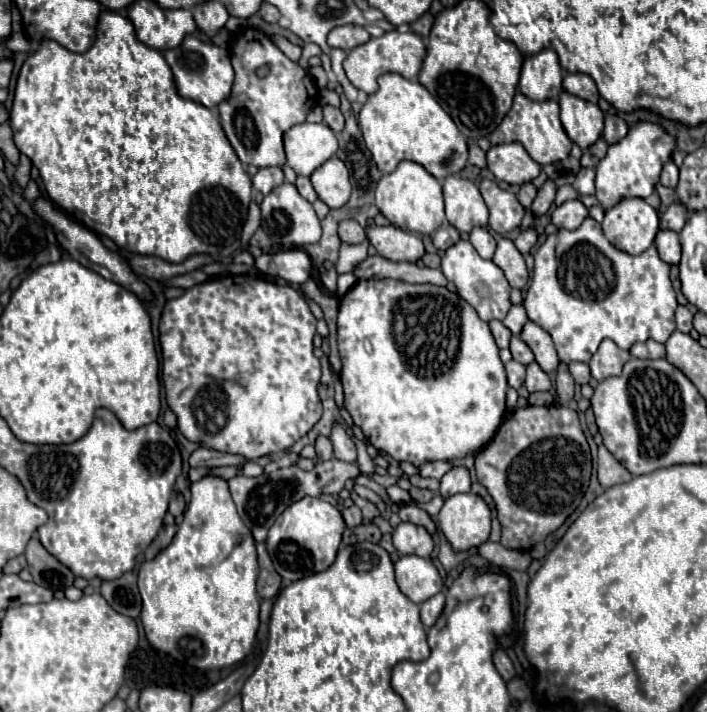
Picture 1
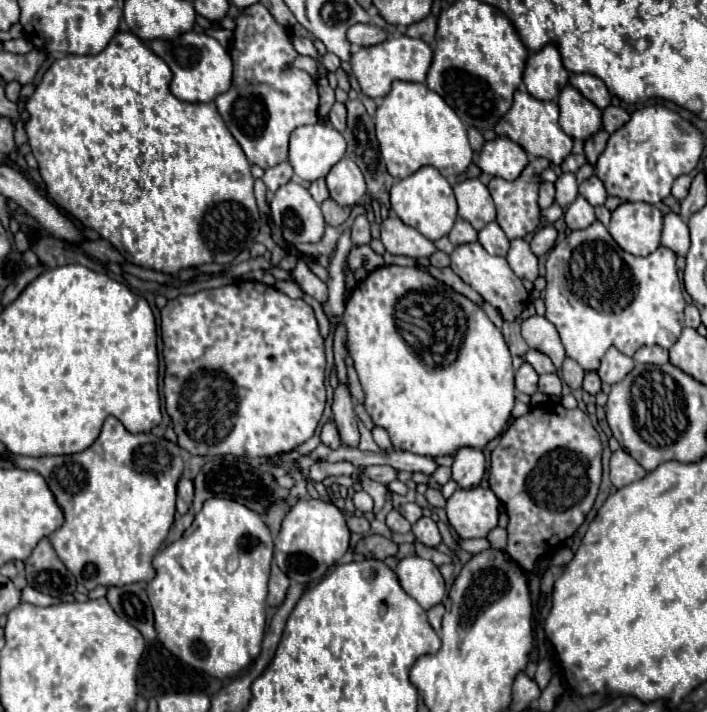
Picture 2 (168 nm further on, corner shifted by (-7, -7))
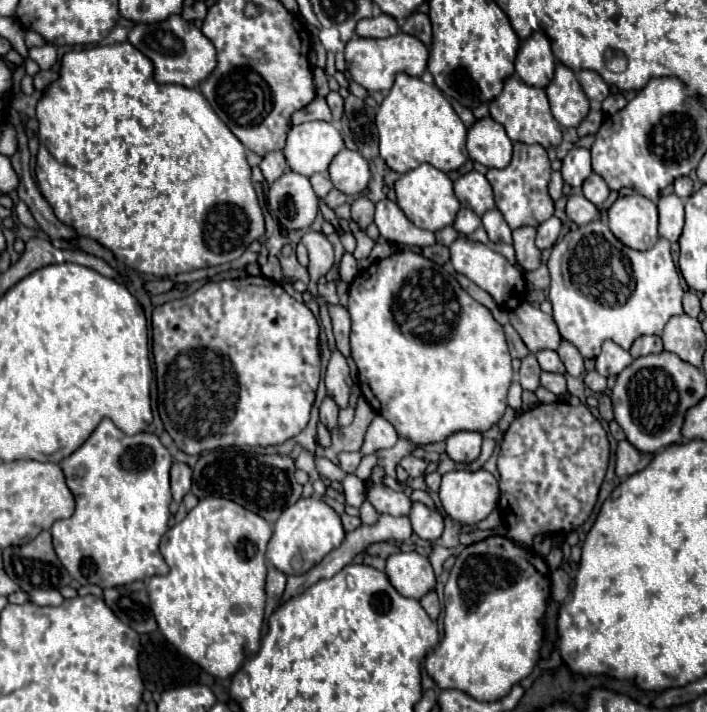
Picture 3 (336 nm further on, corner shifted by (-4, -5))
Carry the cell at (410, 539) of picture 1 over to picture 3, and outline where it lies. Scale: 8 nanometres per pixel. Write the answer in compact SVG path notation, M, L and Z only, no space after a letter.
M413 502L409 520L411 520L413 532L423 540L437 540L443 534L445 518L437 508L429 508L421 502Z

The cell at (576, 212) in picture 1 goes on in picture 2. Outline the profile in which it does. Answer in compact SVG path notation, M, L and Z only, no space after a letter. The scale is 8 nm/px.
M576 196L576 200L566 208L564 220L570 230L584 230L596 220L594 208L582 196Z

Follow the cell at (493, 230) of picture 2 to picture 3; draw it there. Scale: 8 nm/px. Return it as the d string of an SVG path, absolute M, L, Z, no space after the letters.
M497 208L483 214L483 228L487 230L491 242L503 242L503 244L513 242L511 240L511 228L509 228L509 224L505 222L503 214Z

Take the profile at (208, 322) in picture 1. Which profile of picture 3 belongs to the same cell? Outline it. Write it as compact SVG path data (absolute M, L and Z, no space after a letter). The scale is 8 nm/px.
M265 276L207 282L191 296L153 310L153 360L159 390L159 416L175 446L185 454L225 446L271 446L297 436L309 422L319 384L319 324L313 312Z

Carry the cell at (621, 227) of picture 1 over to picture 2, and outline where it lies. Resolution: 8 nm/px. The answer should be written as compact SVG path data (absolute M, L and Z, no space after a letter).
M624 202L612 212L608 232L624 252L648 256L660 246L662 214L646 202Z

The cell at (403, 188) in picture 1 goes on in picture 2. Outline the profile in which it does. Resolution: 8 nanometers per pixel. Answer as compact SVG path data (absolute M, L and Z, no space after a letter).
M422 166L404 180L398 180L390 188L390 204L394 214L406 224L416 228L428 240L438 240L446 236L456 222L456 200L450 184L434 166Z

